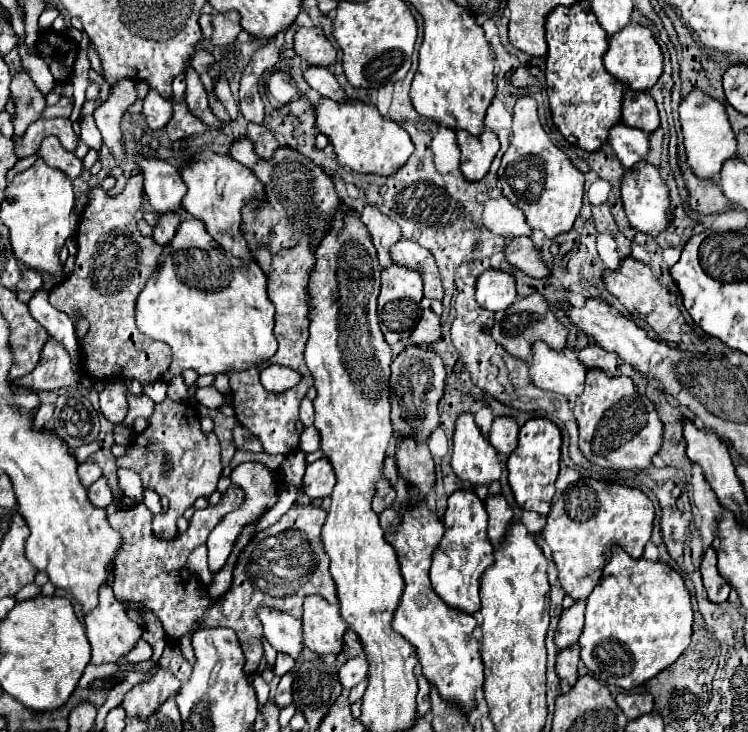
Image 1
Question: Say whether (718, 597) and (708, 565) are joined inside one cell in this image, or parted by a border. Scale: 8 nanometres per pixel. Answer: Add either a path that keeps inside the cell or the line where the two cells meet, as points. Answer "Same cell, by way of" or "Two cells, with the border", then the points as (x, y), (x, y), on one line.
Same cell, by way of (715, 598)

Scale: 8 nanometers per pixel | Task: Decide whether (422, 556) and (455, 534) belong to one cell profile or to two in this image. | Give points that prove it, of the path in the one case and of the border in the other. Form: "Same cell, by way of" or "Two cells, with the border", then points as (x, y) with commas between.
Two cells, with the border (442, 517), (445, 529), (444, 538), (433, 556), (429, 572), (430, 581), (434, 591), (436, 591), (440, 599), (448, 607), (453, 607), (473, 615)

